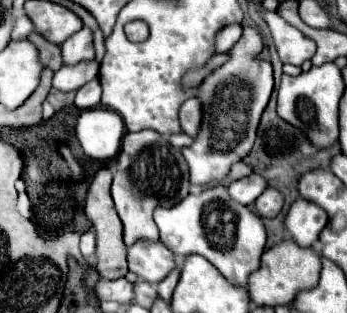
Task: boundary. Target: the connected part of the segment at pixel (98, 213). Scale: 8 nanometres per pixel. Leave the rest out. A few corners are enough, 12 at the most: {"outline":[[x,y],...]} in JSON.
{"outline":[[101,167],[85,215],[97,229],[103,279],[125,277],[127,245],[111,199],[111,169]]}

